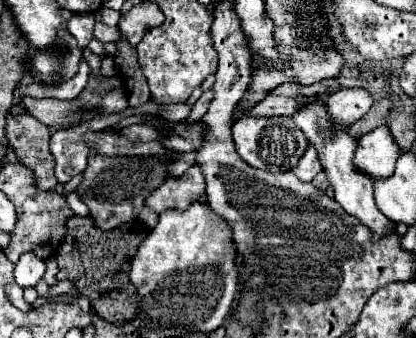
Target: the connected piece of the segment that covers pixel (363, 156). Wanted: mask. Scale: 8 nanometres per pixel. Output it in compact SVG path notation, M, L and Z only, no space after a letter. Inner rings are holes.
M386 125L362 135L354 153L354 167L372 179L388 179L394 173L394 163L400 151Z

